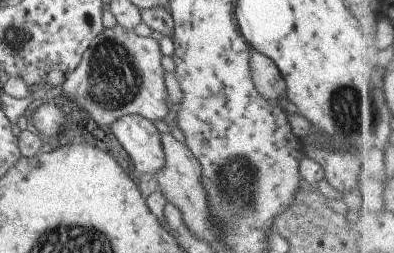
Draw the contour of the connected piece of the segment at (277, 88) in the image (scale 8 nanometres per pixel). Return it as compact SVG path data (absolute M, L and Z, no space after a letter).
M253 50L249 59L249 69L255 87L263 99L279 104L281 99L287 98L285 81L271 59Z

